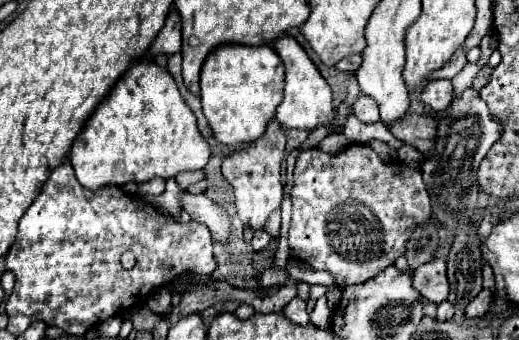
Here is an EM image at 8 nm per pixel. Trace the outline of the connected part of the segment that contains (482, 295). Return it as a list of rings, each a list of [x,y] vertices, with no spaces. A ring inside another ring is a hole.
[[[483,288],[479,292],[479,296],[475,300],[471,300],[471,304],[467,306],[465,316],[467,318],[483,318],[487,314],[487,308],[491,306],[491,296],[493,296],[493,292],[489,288]]]

